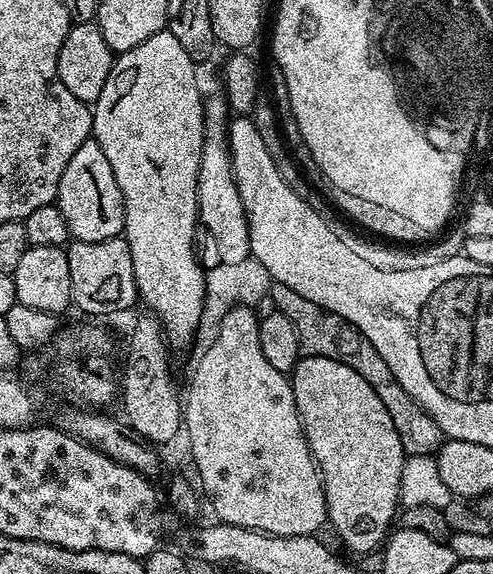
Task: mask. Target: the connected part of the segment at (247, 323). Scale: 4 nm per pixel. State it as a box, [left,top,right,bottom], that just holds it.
[184,304,327,537]

